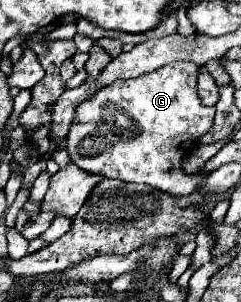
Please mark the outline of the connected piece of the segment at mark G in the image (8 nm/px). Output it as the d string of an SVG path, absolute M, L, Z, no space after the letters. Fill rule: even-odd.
M179 60L137 78L115 80L113 84L97 90L89 100L83 100L75 108L75 118L67 134L67 152L71 162L89 174L101 174L125 182L143 182L175 196L191 196L193 192L201 192L199 188L207 180L207 172L185 174L181 170L183 156L195 146L197 138L209 130L215 114L215 108L203 106L197 96L197 76L199 68L193 62Z

